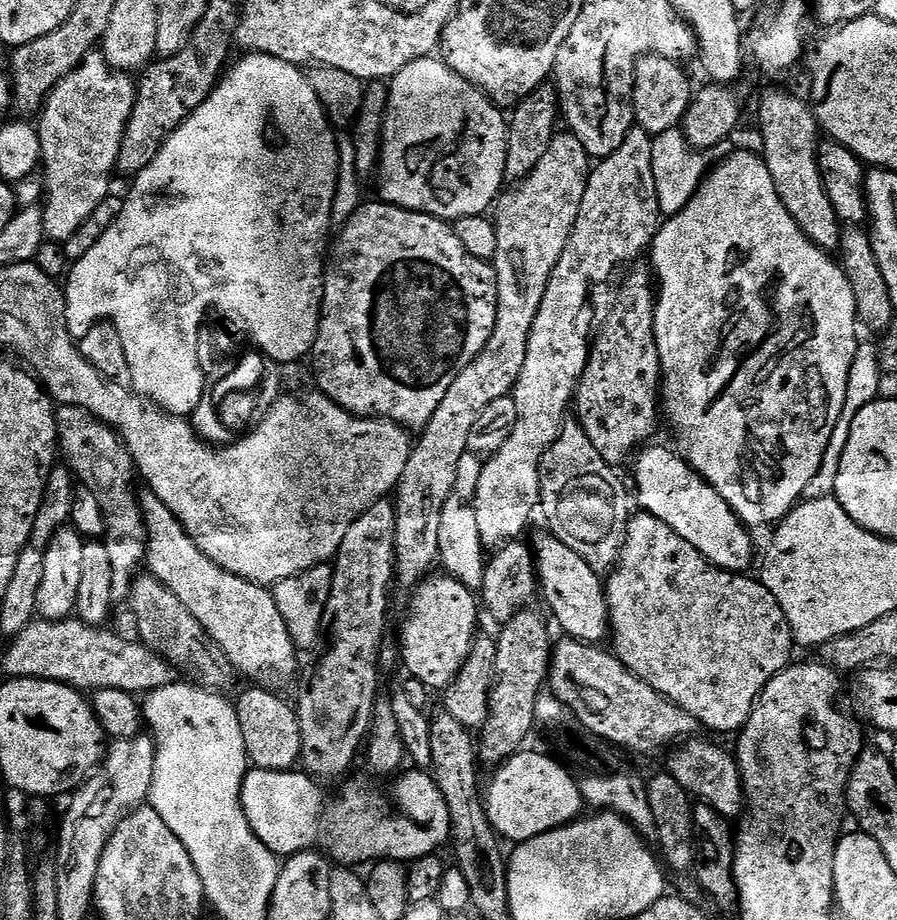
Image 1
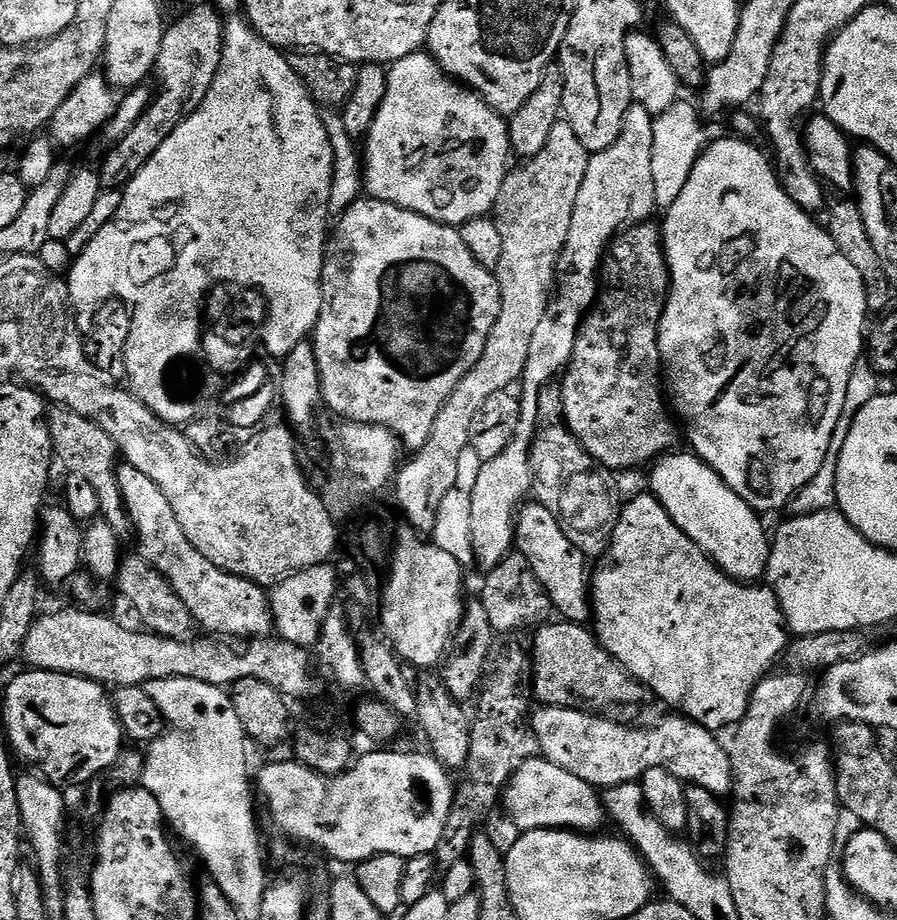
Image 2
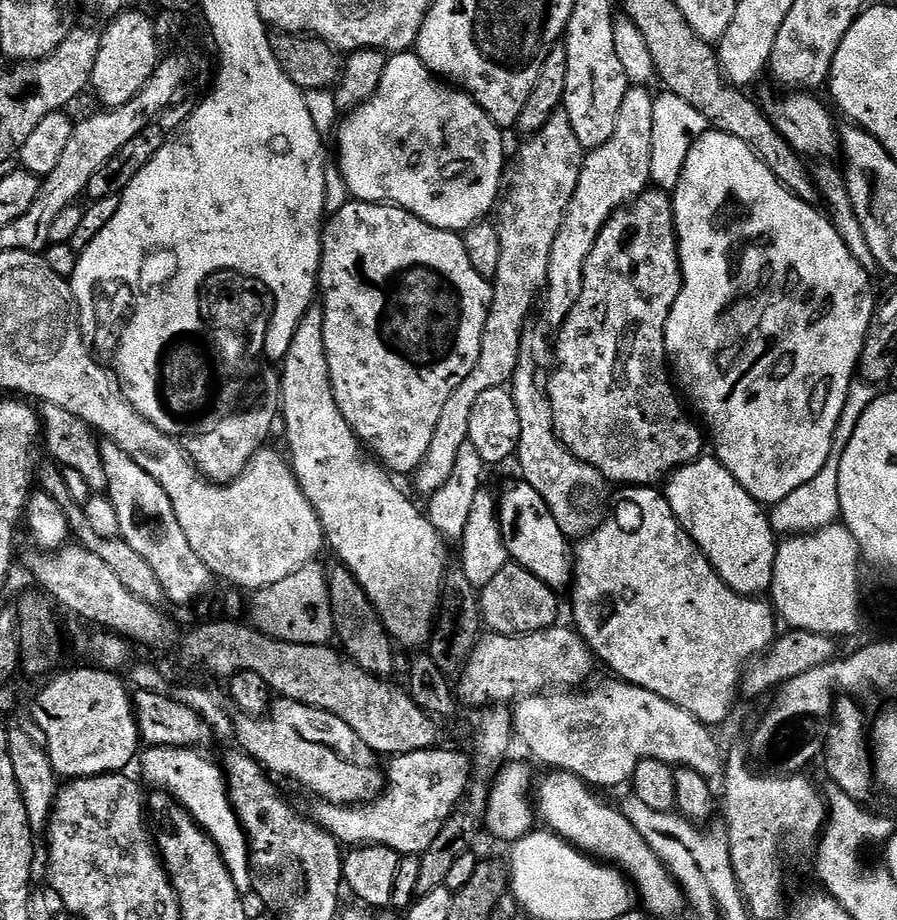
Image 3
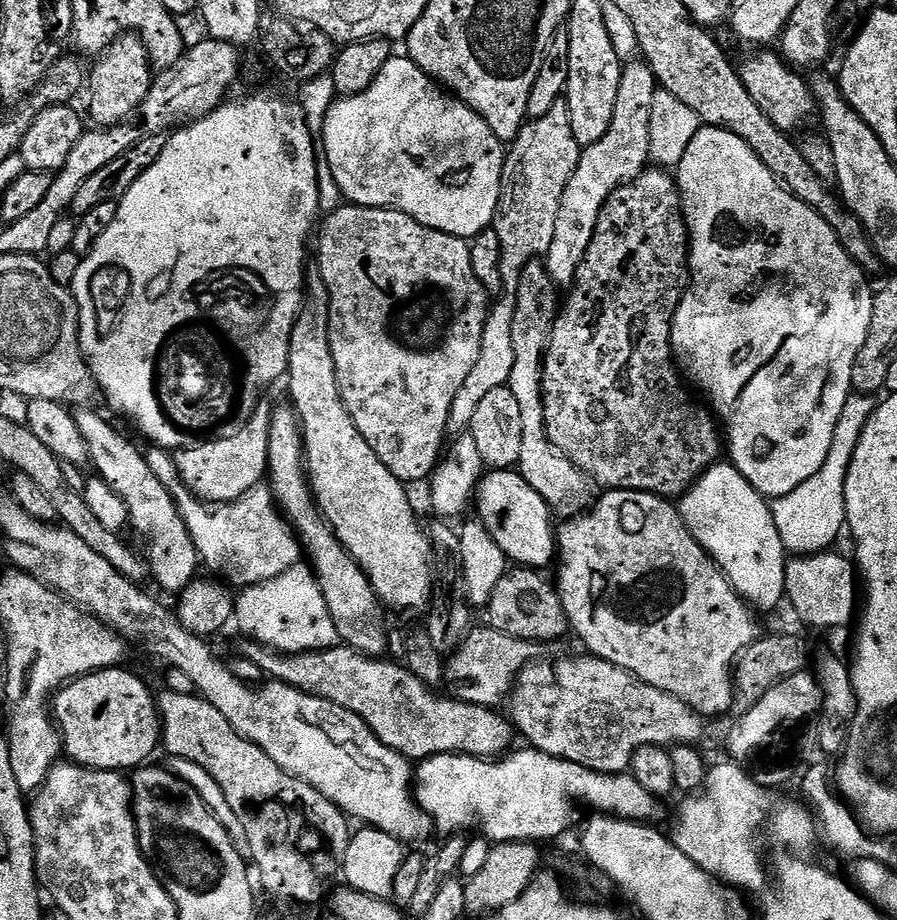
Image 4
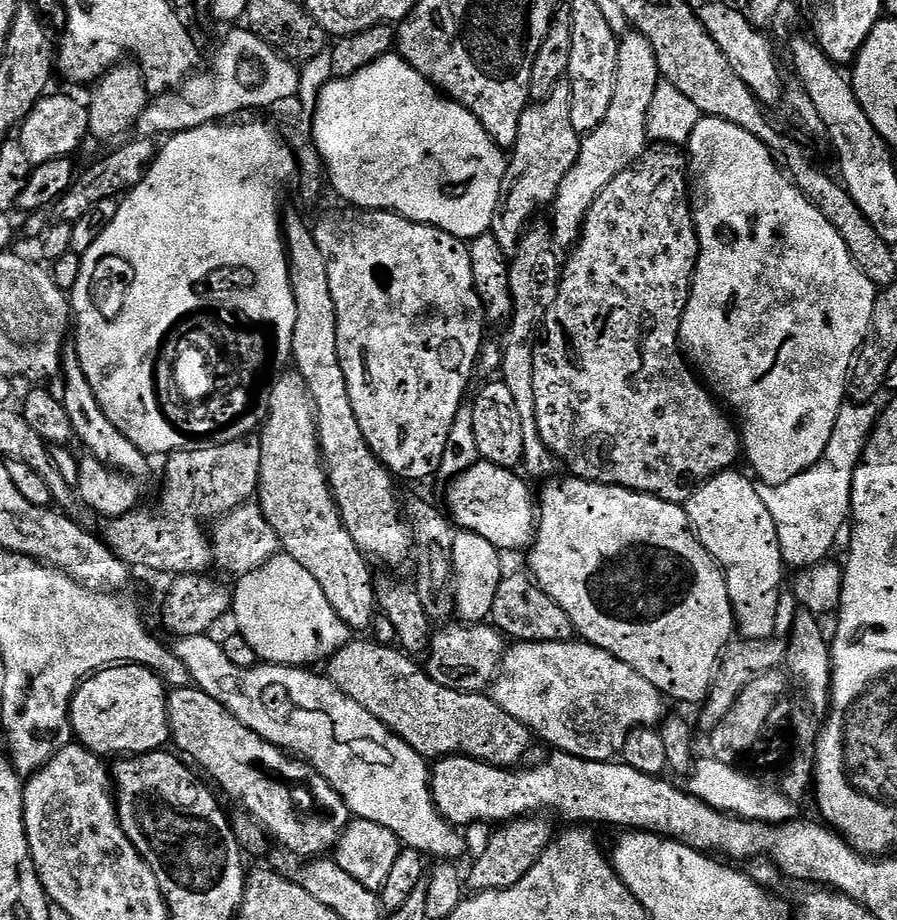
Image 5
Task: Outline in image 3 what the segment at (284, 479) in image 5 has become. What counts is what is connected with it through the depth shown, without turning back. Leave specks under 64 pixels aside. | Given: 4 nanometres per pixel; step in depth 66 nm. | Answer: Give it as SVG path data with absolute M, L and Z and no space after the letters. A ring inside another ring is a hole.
M336 566L336 569L331 569L328 572L328 593L332 599L332 615L334 617L334 628L338 633L338 640L340 636L341 645L339 644L339 647L343 649L349 660L359 664L367 672L372 672L375 676L391 677L393 675L391 672L396 668L396 651L398 651L398 648L392 635L386 630L386 626L380 621L380 615L376 613L376 608L370 602L366 590L362 590L362 586L347 568Z

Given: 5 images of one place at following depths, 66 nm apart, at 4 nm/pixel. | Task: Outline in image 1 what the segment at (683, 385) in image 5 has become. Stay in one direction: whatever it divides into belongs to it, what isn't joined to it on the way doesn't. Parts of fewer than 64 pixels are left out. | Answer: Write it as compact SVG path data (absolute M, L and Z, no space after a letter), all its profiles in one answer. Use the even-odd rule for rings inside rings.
M644 262L637 263L632 270L616 296L616 305L604 329L591 341L588 365L574 397L574 412L576 408L576 416L580 419L579 431L590 438L594 450L613 466L620 466L628 452L635 453L648 442L643 440L655 434L658 401L662 396L660 355L654 330L657 297L654 276Z

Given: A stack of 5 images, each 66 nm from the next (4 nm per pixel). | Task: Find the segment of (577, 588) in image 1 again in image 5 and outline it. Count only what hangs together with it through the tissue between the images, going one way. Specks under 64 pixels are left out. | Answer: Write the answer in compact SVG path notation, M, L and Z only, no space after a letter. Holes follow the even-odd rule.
M479 459L474 466L470 466L470 470L460 473L451 481L452 484L448 488L448 508L447 515L450 517L453 525L457 529L473 532L482 538L486 538L486 542L490 542L501 553L516 552L527 549L531 545L536 535L536 522L538 519L538 508L534 503L534 492L528 489L529 481L523 475L517 474L511 468L503 468L497 464L492 464L489 460Z

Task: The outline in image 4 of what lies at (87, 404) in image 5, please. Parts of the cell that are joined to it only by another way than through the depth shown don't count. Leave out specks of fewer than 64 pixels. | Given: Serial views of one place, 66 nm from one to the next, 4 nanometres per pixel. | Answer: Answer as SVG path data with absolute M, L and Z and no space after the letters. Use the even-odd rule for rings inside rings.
M80 406L72 412L78 426L78 434L86 442L91 467L96 467L95 475L105 480L126 502L128 522L131 531L140 535L144 543L142 555L148 562L151 579L164 592L179 594L193 580L197 579L198 557L196 547L186 530L186 522L176 509L176 499L168 493L166 486L158 482L154 470L150 470L147 455L128 436L123 436L106 417L92 406Z

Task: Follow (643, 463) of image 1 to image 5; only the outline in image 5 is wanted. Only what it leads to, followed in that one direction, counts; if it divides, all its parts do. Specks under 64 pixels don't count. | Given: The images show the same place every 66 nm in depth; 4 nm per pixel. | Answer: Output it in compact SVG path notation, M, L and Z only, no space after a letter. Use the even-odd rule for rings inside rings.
M740 470L711 476L689 498L686 511L692 531L724 571L739 635L759 642L775 633L772 631L780 608L782 561L774 518L770 518L770 510L766 510L766 502L762 502L756 484L745 476Z

